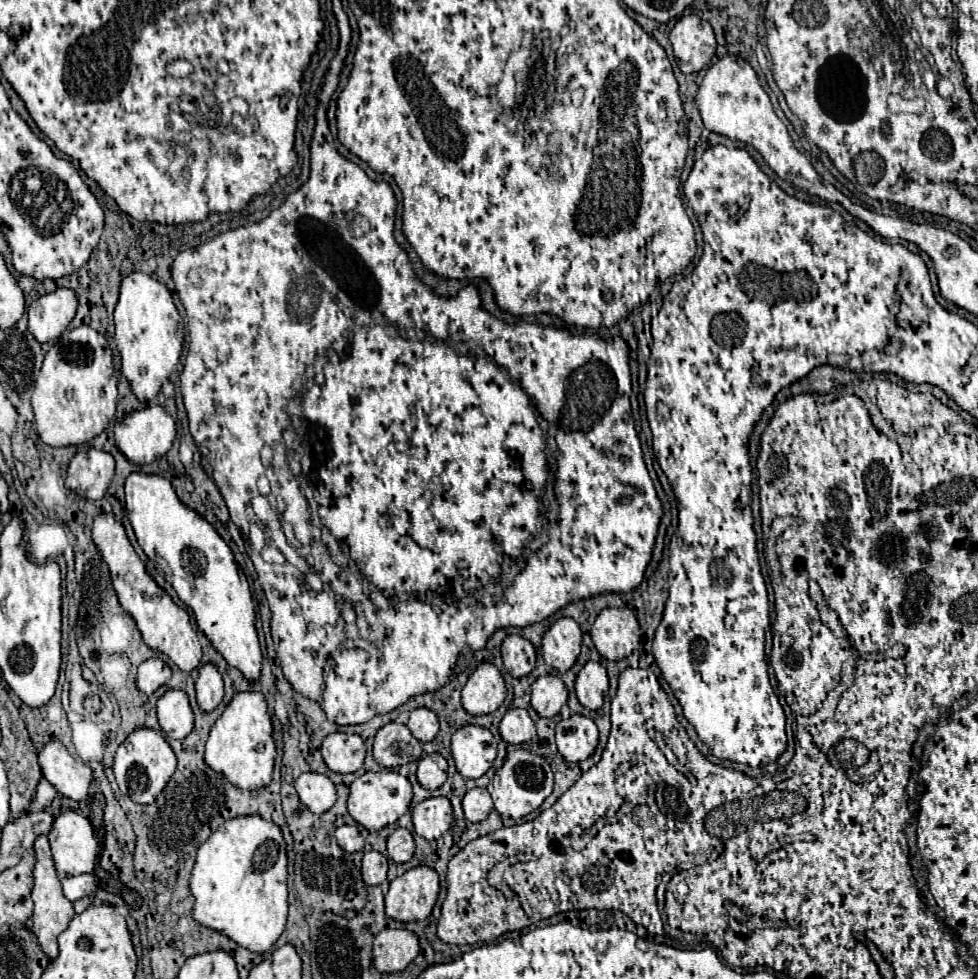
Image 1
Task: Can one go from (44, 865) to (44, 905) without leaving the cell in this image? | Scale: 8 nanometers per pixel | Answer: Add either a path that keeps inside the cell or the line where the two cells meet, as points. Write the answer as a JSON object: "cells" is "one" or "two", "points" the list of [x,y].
{"cells":"one","points":[[41,885]]}

